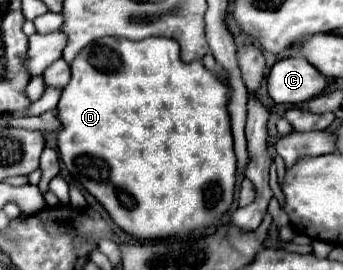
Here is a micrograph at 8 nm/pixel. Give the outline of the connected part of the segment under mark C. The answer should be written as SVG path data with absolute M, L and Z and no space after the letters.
M287 57L271 67L267 83L275 103L301 105L325 91L327 77L305 57Z

